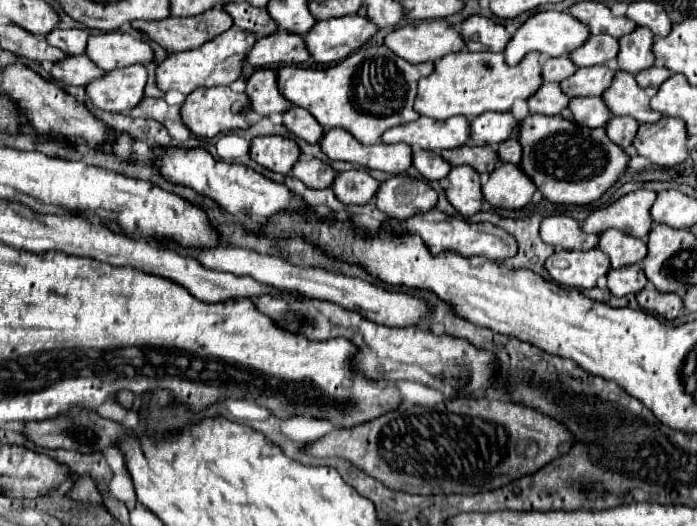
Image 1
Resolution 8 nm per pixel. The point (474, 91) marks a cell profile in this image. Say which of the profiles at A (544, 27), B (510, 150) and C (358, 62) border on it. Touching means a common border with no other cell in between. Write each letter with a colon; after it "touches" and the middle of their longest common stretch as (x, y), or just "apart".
A: touches (521, 59)
B: apart
C: touches (417, 89)

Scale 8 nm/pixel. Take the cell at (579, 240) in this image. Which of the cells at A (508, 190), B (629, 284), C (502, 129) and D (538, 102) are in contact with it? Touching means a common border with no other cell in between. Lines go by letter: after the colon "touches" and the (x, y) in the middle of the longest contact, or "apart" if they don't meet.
A: apart
B: apart
C: apart
D: apart

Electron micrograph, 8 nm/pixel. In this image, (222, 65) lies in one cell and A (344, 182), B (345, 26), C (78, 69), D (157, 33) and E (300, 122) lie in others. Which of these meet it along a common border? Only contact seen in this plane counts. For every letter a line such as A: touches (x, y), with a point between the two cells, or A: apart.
A: apart
B: apart
C: apart
D: touches (203, 43)
E: apart

